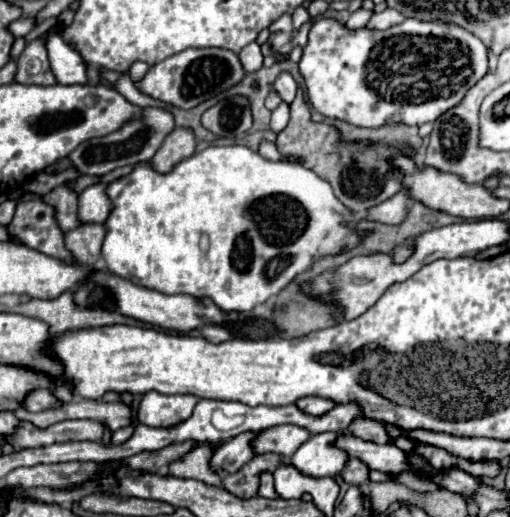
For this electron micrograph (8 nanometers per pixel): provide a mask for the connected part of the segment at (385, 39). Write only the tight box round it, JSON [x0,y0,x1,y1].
[300,18,488,128]

